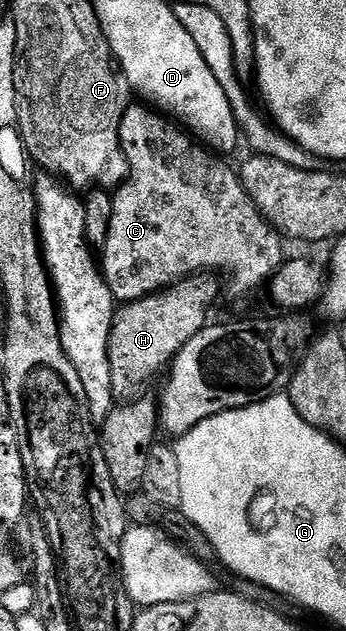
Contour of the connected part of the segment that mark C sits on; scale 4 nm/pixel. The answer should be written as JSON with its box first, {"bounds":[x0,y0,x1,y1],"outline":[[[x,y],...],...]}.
{"bounds":[100,103,284,302],"outline":[[[131,103],[126,108],[118,134],[130,164],[130,176],[113,194],[112,223],[108,227],[108,239],[100,251],[102,275],[115,302],[139,301],[148,293],[161,293],[177,281],[207,271],[221,275],[225,288],[227,285],[234,297],[252,292],[257,285],[265,286],[283,263],[284,241],[278,230],[254,206],[235,166],[233,169],[225,165],[219,154],[195,140],[169,116],[142,103]]]}

